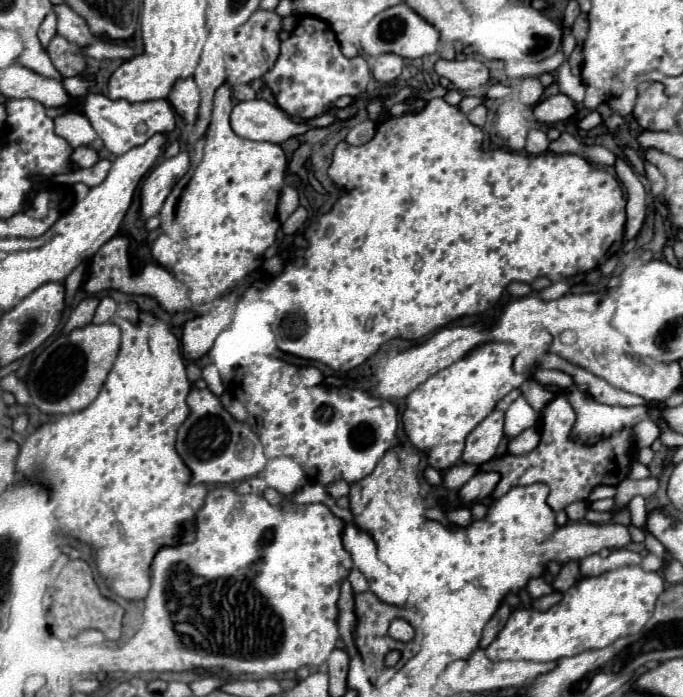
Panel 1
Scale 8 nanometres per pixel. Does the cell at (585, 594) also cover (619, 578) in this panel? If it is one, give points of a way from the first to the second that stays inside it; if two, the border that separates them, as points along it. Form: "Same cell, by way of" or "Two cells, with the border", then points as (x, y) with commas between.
Same cell, by way of (597, 596), (607, 584)

